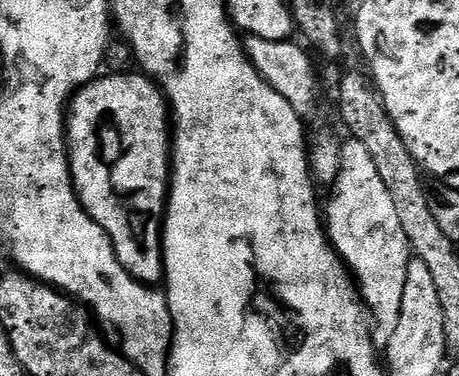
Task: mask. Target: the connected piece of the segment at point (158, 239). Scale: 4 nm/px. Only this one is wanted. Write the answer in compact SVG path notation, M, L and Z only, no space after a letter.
M132 71L126 73L113 73L109 72L108 77L105 75L97 76L96 80L92 81L89 85L83 85L81 89L76 90L70 98L70 104L66 109L66 144L68 146L68 166L72 169L72 186L76 188L76 195L80 199L80 206L88 212L94 219L94 223L98 223L98 227L102 227L102 231L106 231L106 235L110 239L110 243L116 252L118 263L122 263L124 270L131 275L136 281L143 281L144 284L155 286L157 282L164 276L164 259L162 256L162 230L164 227L164 210L168 208L168 186L170 184L170 110L168 108L168 98L164 96L160 86L152 80L151 77L145 75L140 71Z

